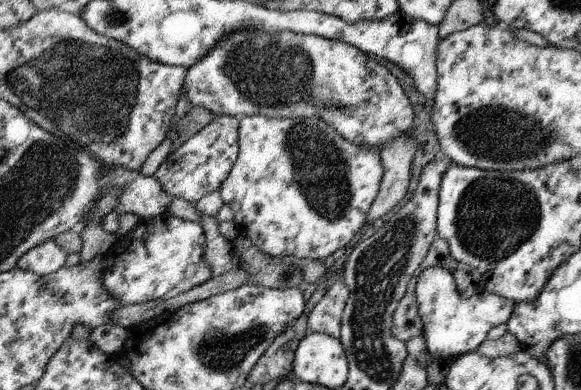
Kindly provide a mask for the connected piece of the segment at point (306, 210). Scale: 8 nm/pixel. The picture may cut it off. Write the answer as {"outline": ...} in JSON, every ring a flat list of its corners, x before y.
{"outline":[[250,115,239,123,239,153,219,188,224,204,233,212,238,234,270,257,294,256,320,260,332,256,365,226,366,214,378,194,383,177,381,150,343,137,331,124,316,117,268,118]]}

